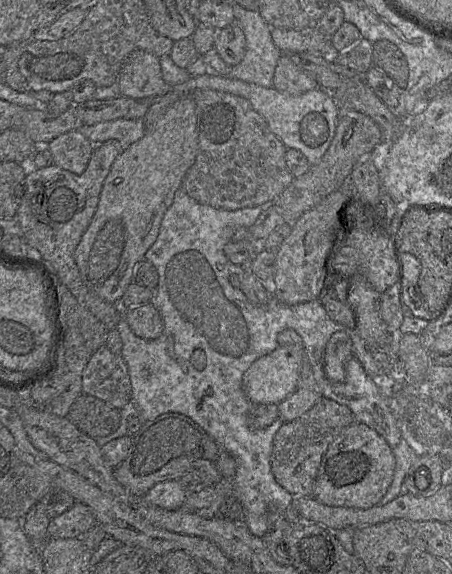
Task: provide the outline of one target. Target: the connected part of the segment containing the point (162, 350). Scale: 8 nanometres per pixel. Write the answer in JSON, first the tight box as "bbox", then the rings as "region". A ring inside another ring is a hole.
{"bbox":[113,188,346,538],"region":[[[182,188],[178,189],[172,205],[161,221],[155,243],[145,254],[145,260],[154,265],[159,275],[151,303],[162,317],[164,324],[162,334],[153,340],[137,337],[126,322],[125,314],[128,309],[124,307],[121,299],[113,303],[119,313],[116,330],[122,342],[120,355],[127,366],[131,400],[137,407],[140,425],[164,413],[180,413],[197,423],[223,450],[230,452],[237,466],[236,474],[232,479],[232,494],[244,507],[245,526],[251,534],[261,538],[273,529],[274,522],[282,519],[282,516],[285,517],[285,511],[292,504],[294,496],[276,481],[271,470],[273,439],[284,422],[281,418],[277,418],[264,429],[253,429],[248,425],[248,415],[253,404],[243,390],[243,375],[256,360],[273,352],[279,346],[277,336],[281,331],[293,329],[302,338],[302,346],[320,388],[320,365],[324,368],[326,344],[334,333],[346,330],[345,326],[329,318],[318,299],[287,305],[271,296],[265,305],[256,306],[249,302],[240,289],[230,284],[230,274],[238,275],[240,266],[228,260],[224,247],[232,241],[238,228],[250,228],[271,204],[265,203],[234,211],[221,210],[201,204]]]}

